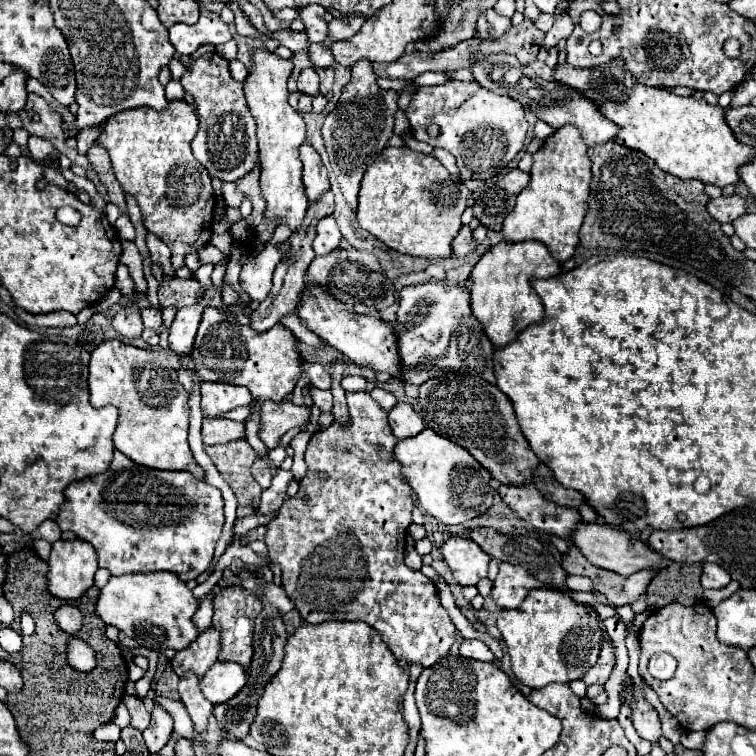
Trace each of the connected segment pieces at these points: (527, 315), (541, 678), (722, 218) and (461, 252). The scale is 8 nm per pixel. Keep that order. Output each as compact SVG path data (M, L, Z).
M500 240L492 246L474 266L470 274L472 312L482 322L494 348L512 342L526 326L536 324L544 318L542 300L530 284L530 278L548 278L560 274L560 262L552 260L552 254L538 240L526 240L520 244L506 244Z
M548 588L532 590L520 608L502 610L498 614L498 628L508 646L516 678L530 688L582 678L596 664L602 646L602 632L596 620L600 620L596 612L574 602L568 594Z
M738 194L732 196L720 196L716 200L708 202L708 212L718 222L734 222L746 212L746 200Z
M462 226L460 234L456 236L456 240L452 240L452 256L466 256L468 252L472 252L478 244L472 240L472 230L470 226Z

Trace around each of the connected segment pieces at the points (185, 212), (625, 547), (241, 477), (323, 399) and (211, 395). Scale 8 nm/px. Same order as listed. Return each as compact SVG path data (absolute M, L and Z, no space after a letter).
M184 100L168 102L164 112L152 112L152 108L134 108L132 112L120 112L120 116L110 116L104 130L96 142L108 150L116 180L122 190L132 194L140 206L144 226L148 232L156 234L172 250L172 268L184 266L184 256L192 250L200 250L212 236L212 210L214 210L214 190L208 170L192 156L190 142L198 130L198 116L190 104Z
M598 522L578 524L578 528L572 530L570 538L576 544L576 548L588 558L590 564L594 564L598 568L604 568L604 570L612 570L616 574L630 576L630 574L634 574L634 572L638 572L642 568L658 570L662 566L662 558L652 548L642 544L638 538L632 538L628 532L606 526L606 524L598 524Z
M236 440L228 444L204 446L204 452L212 458L226 484L234 490L238 498L238 518L250 516L258 508L262 494L262 488L250 474L252 460L256 460L250 444L246 440Z
M310 388L308 390L308 394L310 394L310 398L312 398L312 402L314 402L314 406L320 410L320 412L330 412L332 410L332 392L324 392L324 390L318 390L318 388Z
M202 382L202 412L206 418L222 416L224 412L248 406L252 396L244 386L232 384L218 384L218 382Z

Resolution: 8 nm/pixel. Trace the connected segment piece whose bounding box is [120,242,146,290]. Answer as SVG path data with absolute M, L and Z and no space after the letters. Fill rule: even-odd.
M124 242L122 248L124 250L122 250L120 262L128 266L130 276L134 280L134 290L146 290L146 278L142 274L142 256L140 256L136 244L134 242Z

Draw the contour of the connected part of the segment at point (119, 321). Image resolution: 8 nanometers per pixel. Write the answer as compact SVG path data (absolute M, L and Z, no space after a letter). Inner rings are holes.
M122 304L122 310L112 320L114 328L126 336L126 338L138 338L144 330L144 324L140 320L140 306L138 304Z

